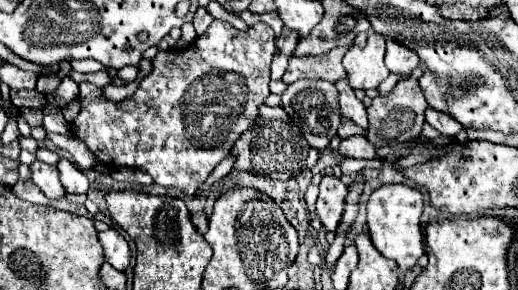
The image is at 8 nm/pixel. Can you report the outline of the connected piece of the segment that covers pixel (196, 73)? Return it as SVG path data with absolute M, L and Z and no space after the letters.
M216 19L204 35L200 35L192 45L188 47L180 47L180 49L170 49L170 51L158 51L158 55L152 59L154 63L154 69L148 77L144 77L136 89L136 93L132 95L132 103L128 103L128 99L120 101L120 103L114 103L114 101L108 101L104 99L102 95L102 89L92 85L92 83L80 83L80 97L82 97L82 109L80 113L76 115L76 119L72 121L72 133L82 139L88 147L90 153L94 153L96 161L102 163L102 165L116 165L116 167L132 167L132 169L140 169L144 173L148 173L154 183L158 185L164 185L164 187L176 187L180 189L184 195L194 195L196 189L208 179L208 175L214 171L214 167L232 151L236 139L242 135L242 131L246 131L258 117L258 109L260 105L264 103L264 99L270 95L270 89L268 89L268 83L270 83L270 63L272 63L272 55L274 55L276 47L274 47L274 31L266 25L266 23L256 23L253 27L250 27L248 31L238 31L234 27L230 26L226 21Z

